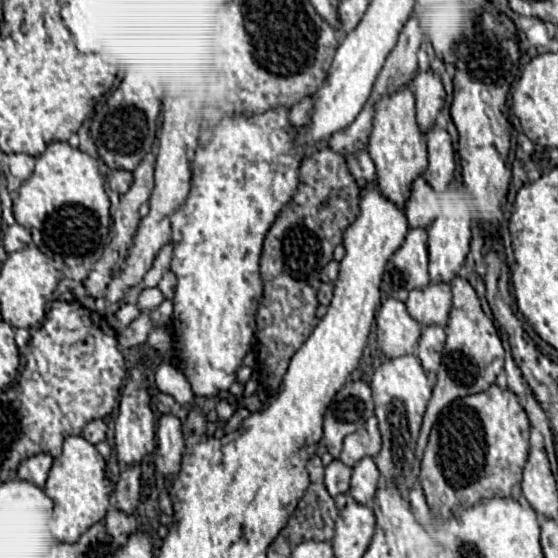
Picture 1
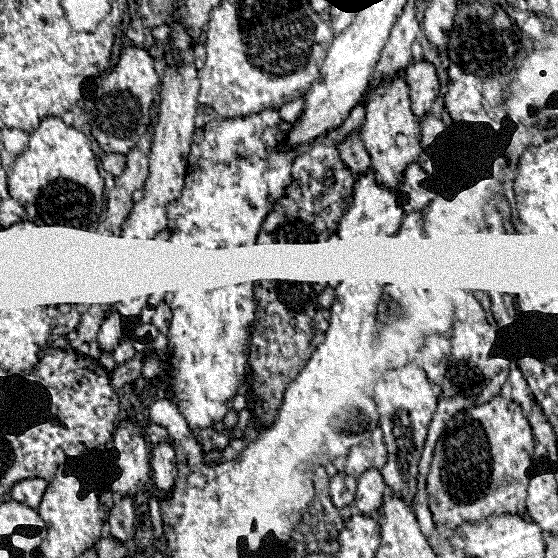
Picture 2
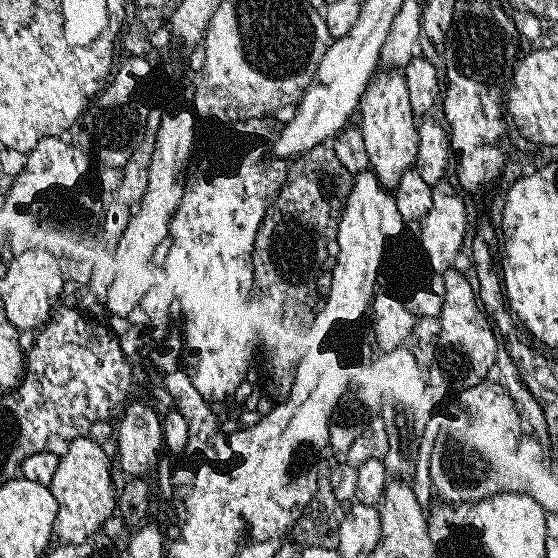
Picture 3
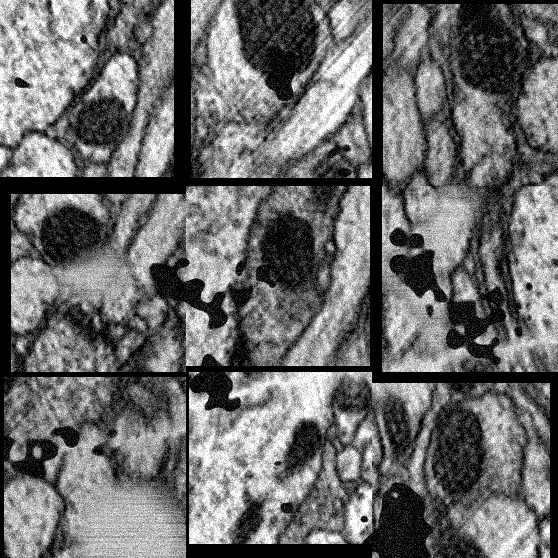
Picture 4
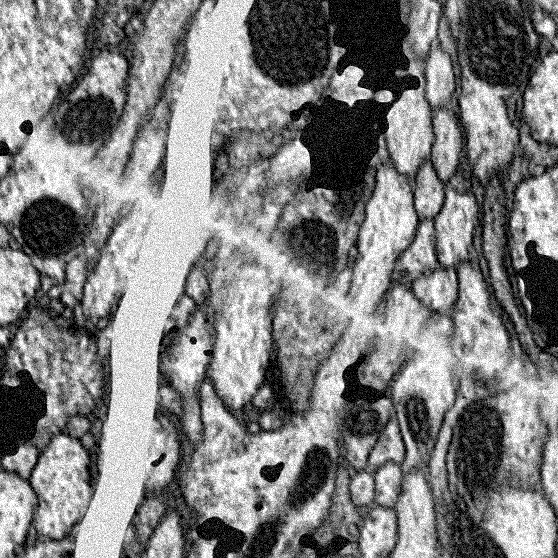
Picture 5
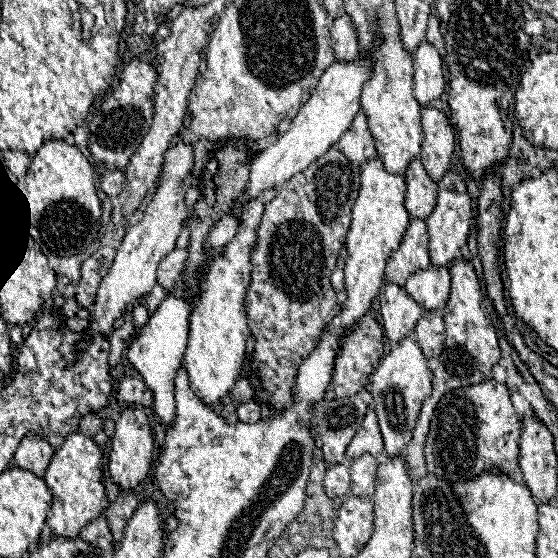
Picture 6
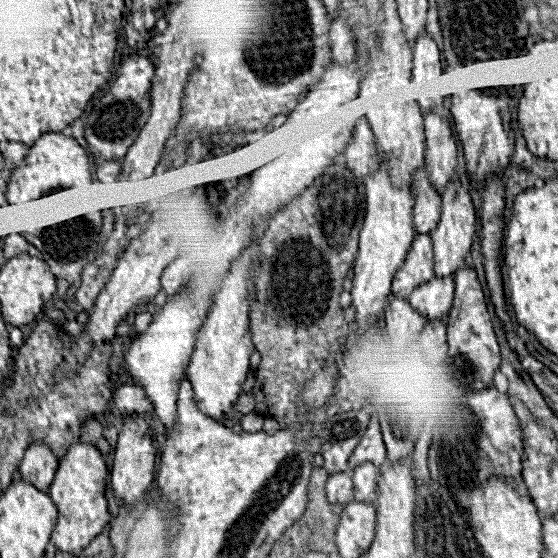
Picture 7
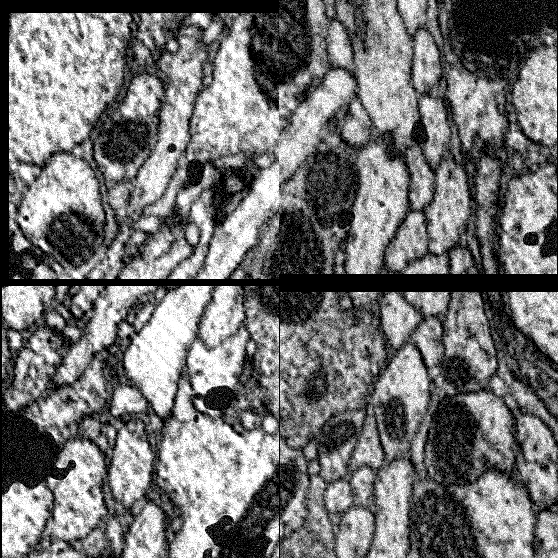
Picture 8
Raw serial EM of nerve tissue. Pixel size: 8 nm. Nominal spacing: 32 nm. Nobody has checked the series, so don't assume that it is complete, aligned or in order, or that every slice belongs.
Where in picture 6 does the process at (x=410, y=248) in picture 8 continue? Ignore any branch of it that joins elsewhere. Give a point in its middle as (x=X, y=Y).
(x=412, y=257)

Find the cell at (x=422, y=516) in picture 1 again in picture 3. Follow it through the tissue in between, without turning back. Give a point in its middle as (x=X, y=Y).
(x=467, y=350)

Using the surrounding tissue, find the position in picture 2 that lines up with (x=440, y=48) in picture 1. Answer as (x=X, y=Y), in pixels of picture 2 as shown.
(x=435, y=42)

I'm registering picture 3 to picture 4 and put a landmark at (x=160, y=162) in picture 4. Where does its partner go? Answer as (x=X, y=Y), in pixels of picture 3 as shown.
(x=175, y=167)

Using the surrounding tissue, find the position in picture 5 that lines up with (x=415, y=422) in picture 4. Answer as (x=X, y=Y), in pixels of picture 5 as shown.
(x=437, y=421)

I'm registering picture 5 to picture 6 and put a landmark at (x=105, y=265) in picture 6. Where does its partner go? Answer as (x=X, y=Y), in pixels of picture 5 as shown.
(x=89, y=265)

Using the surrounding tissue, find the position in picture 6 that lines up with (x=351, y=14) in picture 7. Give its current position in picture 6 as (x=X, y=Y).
(x=352, y=17)

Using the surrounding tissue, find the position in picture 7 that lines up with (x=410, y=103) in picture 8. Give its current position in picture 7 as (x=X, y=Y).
(x=415, y=117)

